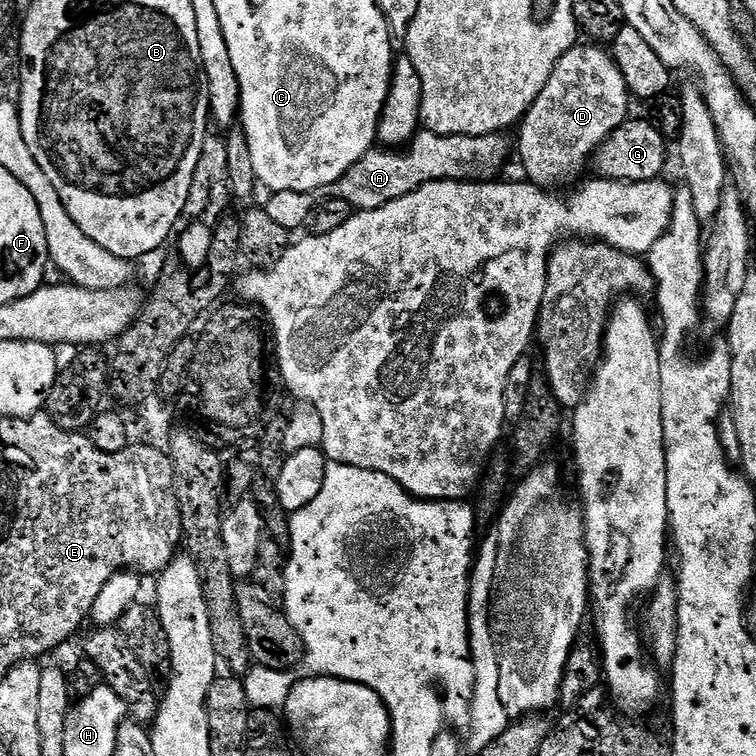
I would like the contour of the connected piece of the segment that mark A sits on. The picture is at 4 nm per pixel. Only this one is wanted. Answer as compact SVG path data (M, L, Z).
M417 131L403 150L373 150L360 159L349 172L342 174L338 182L332 185L331 195L351 204L353 209L367 210L381 208L386 202L394 202L432 180L466 180L469 182L488 182L500 172L500 167L508 160L507 135L495 136L439 136L433 132Z

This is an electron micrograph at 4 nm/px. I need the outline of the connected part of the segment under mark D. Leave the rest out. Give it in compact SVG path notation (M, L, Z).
M577 44L559 59L541 94L518 126L518 152L529 183L545 190L556 190L578 179L601 142L629 119L630 93L611 53L596 44Z

